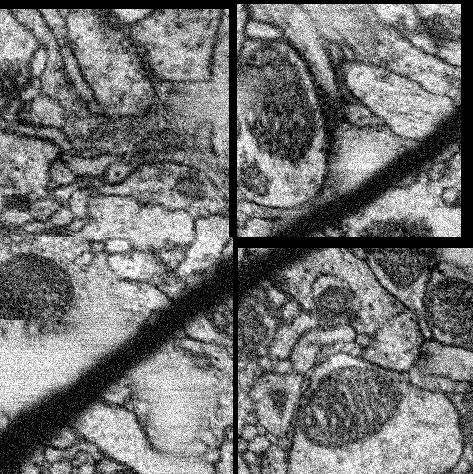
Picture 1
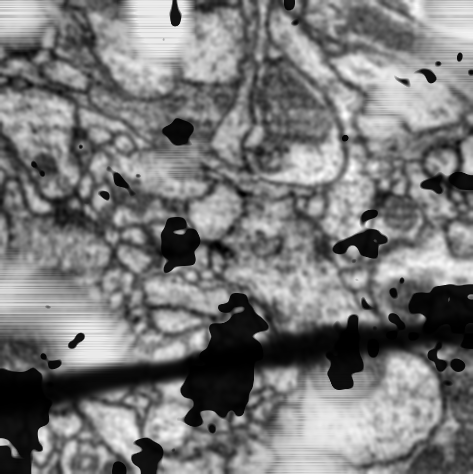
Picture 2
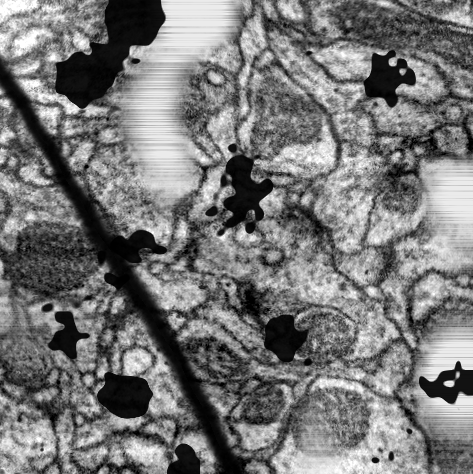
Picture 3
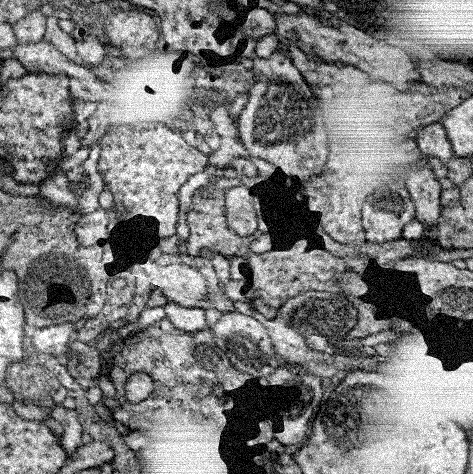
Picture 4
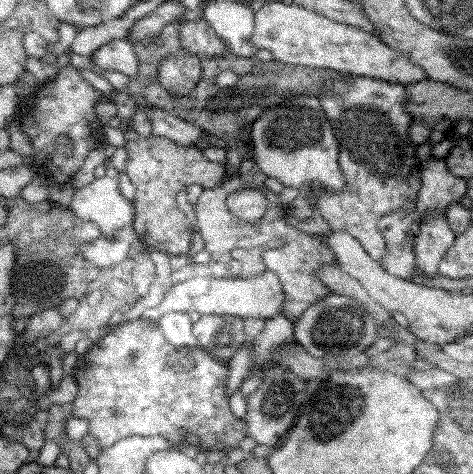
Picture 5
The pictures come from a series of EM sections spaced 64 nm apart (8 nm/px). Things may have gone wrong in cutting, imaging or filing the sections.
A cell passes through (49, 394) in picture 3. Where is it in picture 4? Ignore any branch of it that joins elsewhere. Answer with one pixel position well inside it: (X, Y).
(25, 412)

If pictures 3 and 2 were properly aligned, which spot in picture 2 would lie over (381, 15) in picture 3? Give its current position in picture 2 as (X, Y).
(398, 28)

